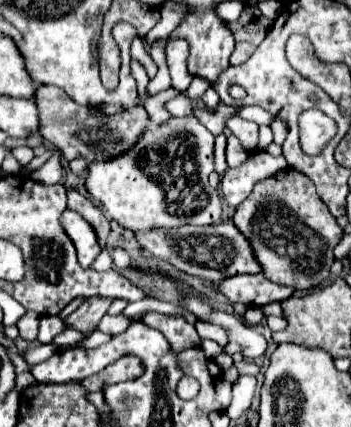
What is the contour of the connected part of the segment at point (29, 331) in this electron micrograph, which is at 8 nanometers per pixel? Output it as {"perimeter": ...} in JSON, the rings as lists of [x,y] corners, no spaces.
{"perimeter":[[[25,312],[25,316],[21,316],[17,320],[19,334],[25,340],[35,340],[37,338],[37,326],[39,326],[39,316],[35,312]]]}

